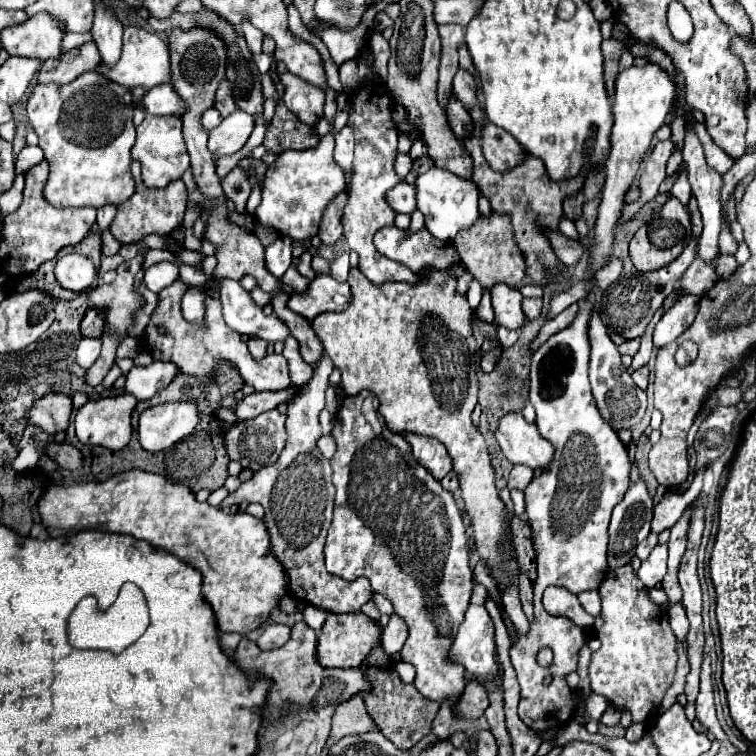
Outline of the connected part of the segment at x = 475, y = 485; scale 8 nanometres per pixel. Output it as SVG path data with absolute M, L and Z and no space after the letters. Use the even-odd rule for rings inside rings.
M359 269L349 271L349 285L353 293L351 305L341 313L323 313L311 321L315 335L321 339L325 353L333 359L335 369L341 371L341 389L345 395L357 395L359 391L367 389L379 399L379 413L385 419L385 425L393 433L415 433L439 439L453 461L453 471L459 479L459 491L463 501L463 513L471 525L471 537L475 541L475 553L479 559L487 561L489 575L503 593L511 587L517 579L507 567L515 559L513 549L505 549L505 543L511 543L511 517L507 509L503 509L503 501L495 489L495 475L489 463L487 445L483 435L471 421L471 411L477 405L477 371L479 371L479 357L473 353L479 349L473 333L471 333L471 317L473 311L467 303L465 295L455 293L455 275L461 271L455 269L451 273L433 271L427 281L419 281L419 285L407 283L385 283L375 287ZM425 335L441 335L443 341L427 339Z

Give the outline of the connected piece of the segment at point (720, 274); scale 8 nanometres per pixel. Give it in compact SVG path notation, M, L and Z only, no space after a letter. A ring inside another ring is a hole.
M730 255L727 260L722 260L722 268L716 268L716 275L718 279L727 279L737 269L737 261L735 257Z

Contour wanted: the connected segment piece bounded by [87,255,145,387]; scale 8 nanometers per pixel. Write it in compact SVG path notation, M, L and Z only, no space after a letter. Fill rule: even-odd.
M139 255L133 257L131 261L123 261L119 267L117 267L117 279L109 285L99 285L95 289L89 291L89 307L91 309L103 309L105 313L105 333L101 337L103 341L103 349L101 349L101 355L99 359L93 363L93 367L87 371L87 383L97 387L101 385L105 373L111 369L111 365L115 363L115 351L117 347L121 345L121 341L125 337L129 337L129 327L133 325L133 313L145 305L145 297L139 297L135 291L133 291L133 283L135 283L135 273L141 269L141 259Z

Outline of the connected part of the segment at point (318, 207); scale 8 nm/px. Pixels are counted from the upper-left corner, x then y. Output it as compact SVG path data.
M333 135L321 137L319 145L305 151L283 151L275 163L269 165L263 181L263 201L255 209L255 219L261 225L275 227L281 235L293 239L309 239L317 235L321 215L329 201L345 189L345 175L333 161Z

